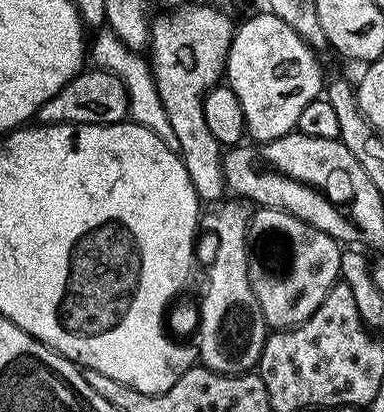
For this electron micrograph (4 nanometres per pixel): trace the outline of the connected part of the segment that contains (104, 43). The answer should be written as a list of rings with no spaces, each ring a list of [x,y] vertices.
[[[103,27],[89,45],[89,57],[94,68],[109,71],[121,83],[127,92],[127,115],[134,124],[145,127],[165,143],[165,147],[178,150],[177,135],[173,131],[173,126],[169,123],[169,115],[165,115],[165,103],[161,103],[161,95],[157,91],[157,83],[151,74],[151,66],[148,58],[142,52],[135,52],[121,41],[114,34],[113,30]]]

